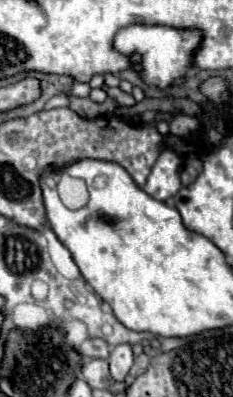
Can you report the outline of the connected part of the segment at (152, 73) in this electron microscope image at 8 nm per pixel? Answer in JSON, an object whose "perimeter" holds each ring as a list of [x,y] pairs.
{"perimeter":[[[130,25],[118,31],[116,39],[114,39],[114,47],[124,53],[124,55],[132,55],[132,53],[140,53],[142,55],[142,63],[136,65],[134,69],[138,73],[142,73],[144,81],[148,85],[156,85],[156,87],[168,87],[168,83],[178,83],[182,81],[182,77],[186,75],[186,71],[192,67],[192,55],[198,49],[202,39],[202,33],[192,29],[192,31],[178,31],[172,27],[162,27],[162,25]]]}

